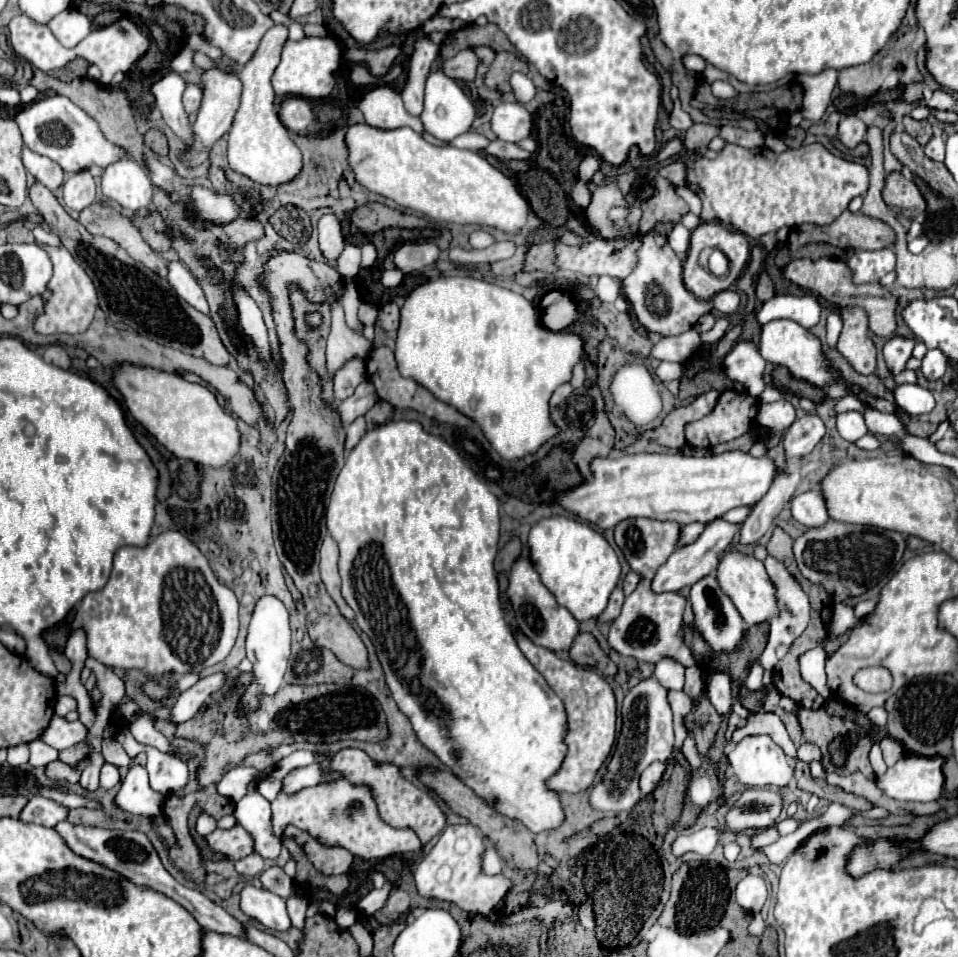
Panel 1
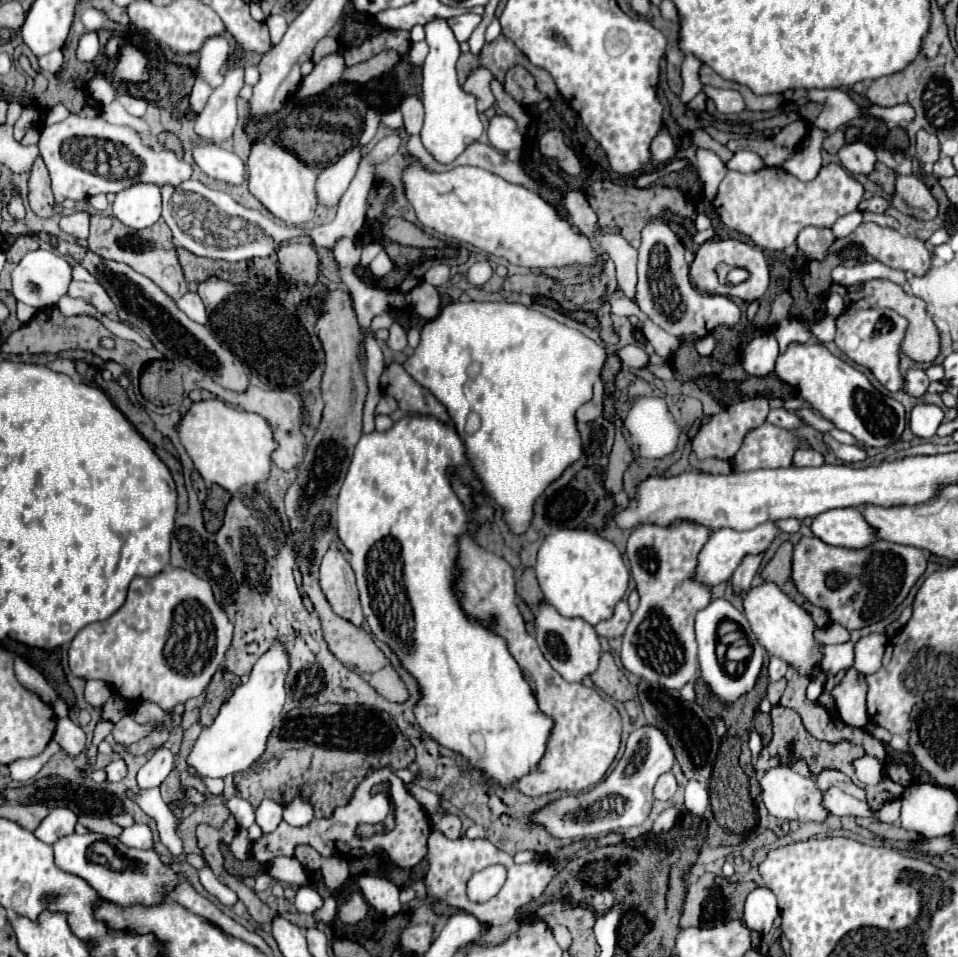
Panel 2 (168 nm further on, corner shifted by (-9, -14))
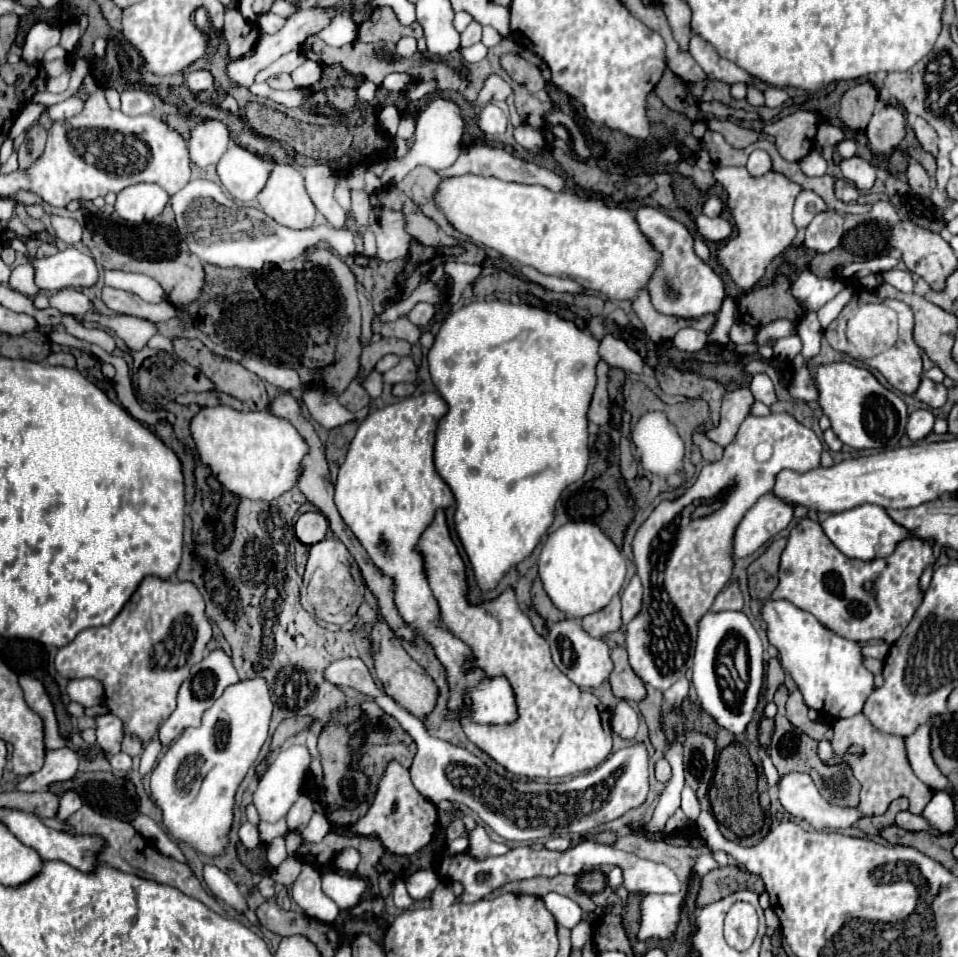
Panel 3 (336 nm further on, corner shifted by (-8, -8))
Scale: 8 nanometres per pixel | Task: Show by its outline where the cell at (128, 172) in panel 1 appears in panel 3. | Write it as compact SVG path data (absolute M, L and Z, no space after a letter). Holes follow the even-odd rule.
M136 183L118 193L116 213L130 223L144 223L158 217L168 203L168 193L154 183Z

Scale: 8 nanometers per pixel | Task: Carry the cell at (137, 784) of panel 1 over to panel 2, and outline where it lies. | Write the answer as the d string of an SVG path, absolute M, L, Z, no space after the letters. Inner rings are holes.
M159 747L153 757L139 769L137 783L141 789L147 787L159 787L161 781L171 773L173 767L173 753L165 747Z

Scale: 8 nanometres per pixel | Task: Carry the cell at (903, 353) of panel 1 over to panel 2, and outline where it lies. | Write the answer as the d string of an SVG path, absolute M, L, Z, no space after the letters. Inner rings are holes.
M909 369L905 373L905 391L917 399L921 399L927 393L929 379L923 369Z

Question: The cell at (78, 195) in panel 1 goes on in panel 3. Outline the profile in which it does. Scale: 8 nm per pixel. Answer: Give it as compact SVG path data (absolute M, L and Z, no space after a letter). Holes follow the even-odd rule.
M52 215L52 227L54 227L56 235L58 235L62 241L70 243L70 245L80 243L80 239L82 239L82 227L80 227L80 223L78 223L76 219Z

